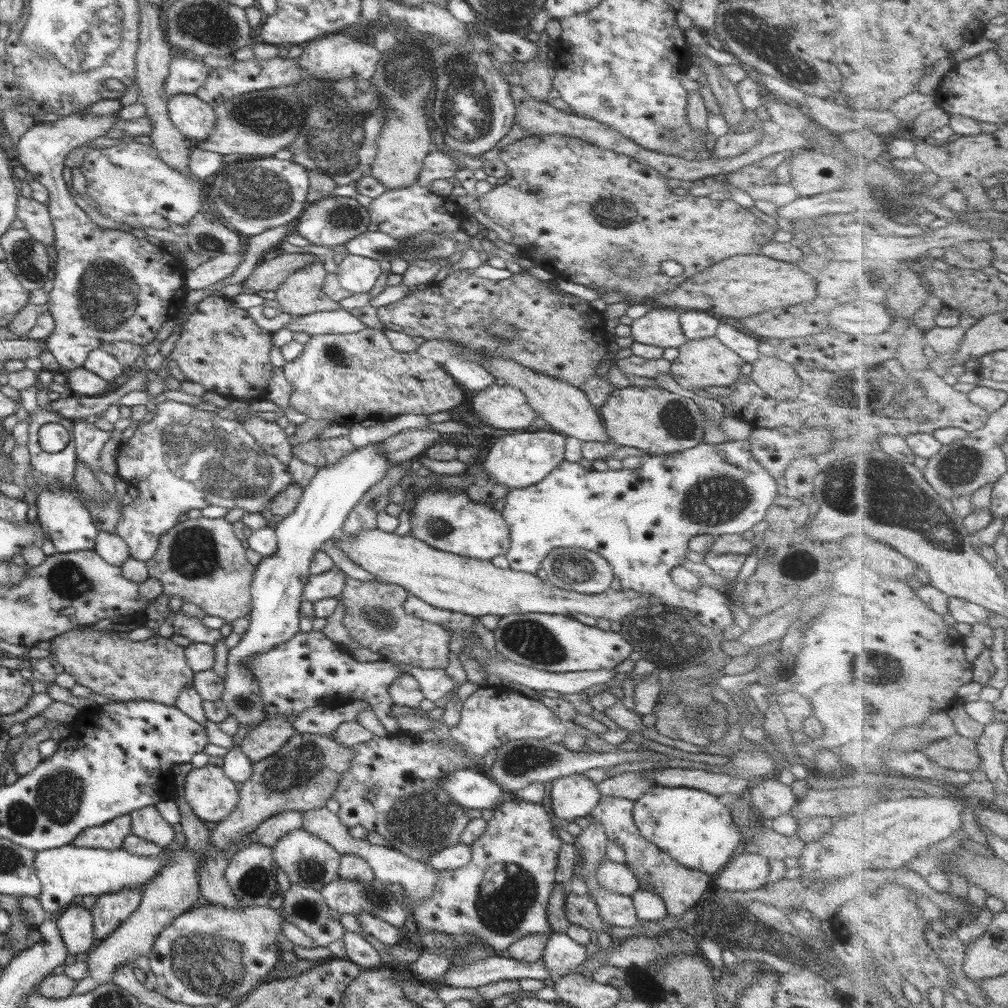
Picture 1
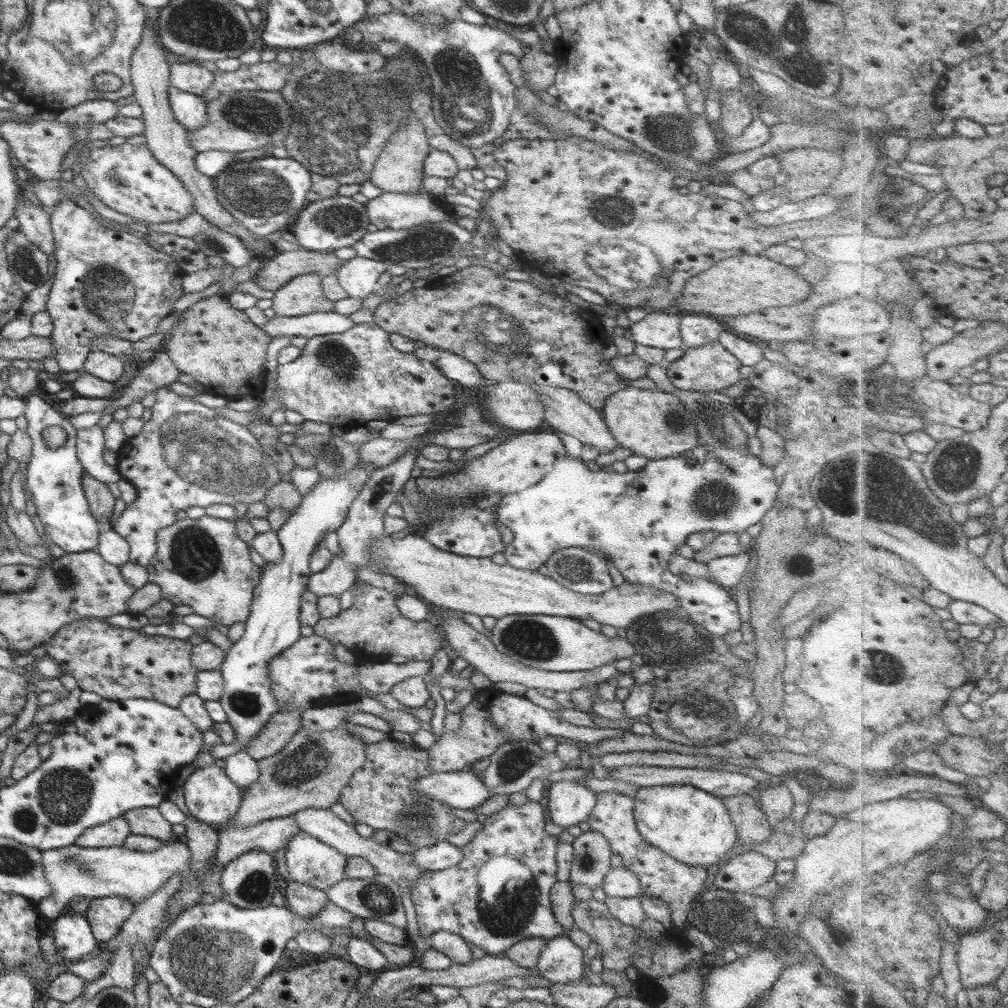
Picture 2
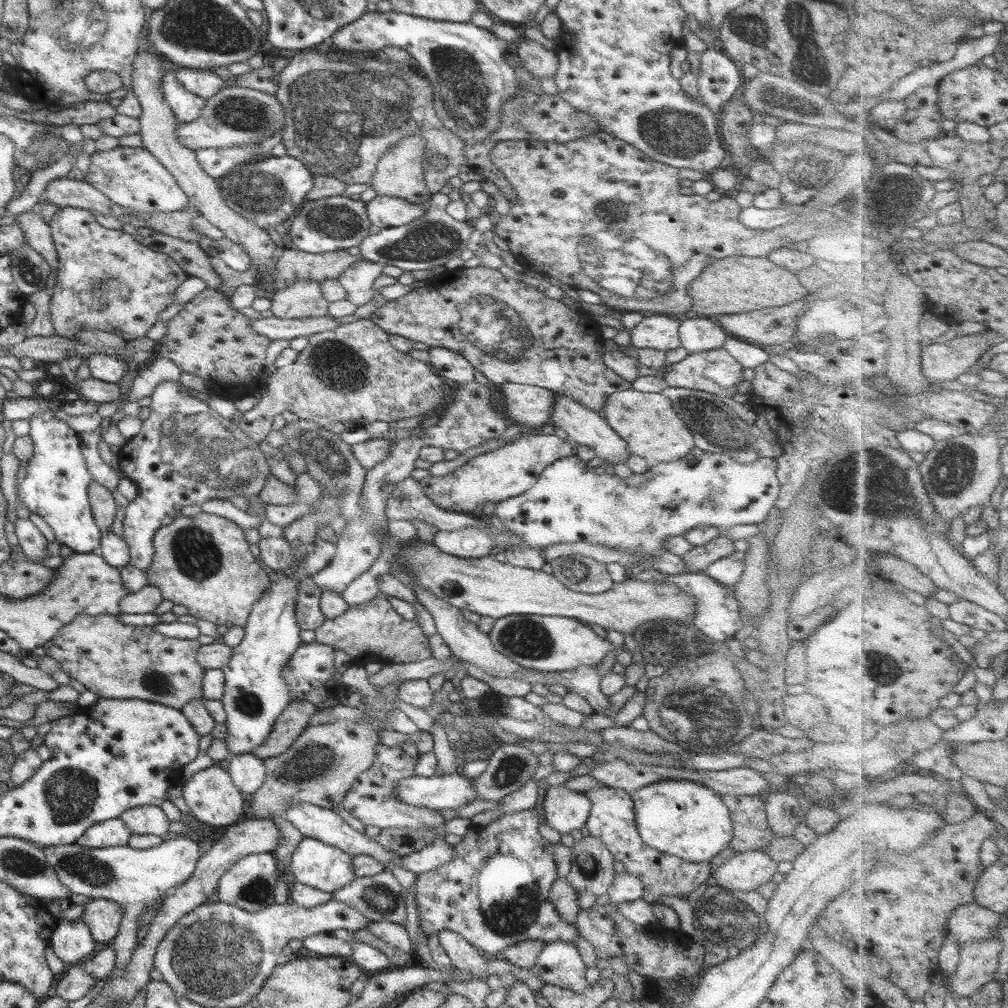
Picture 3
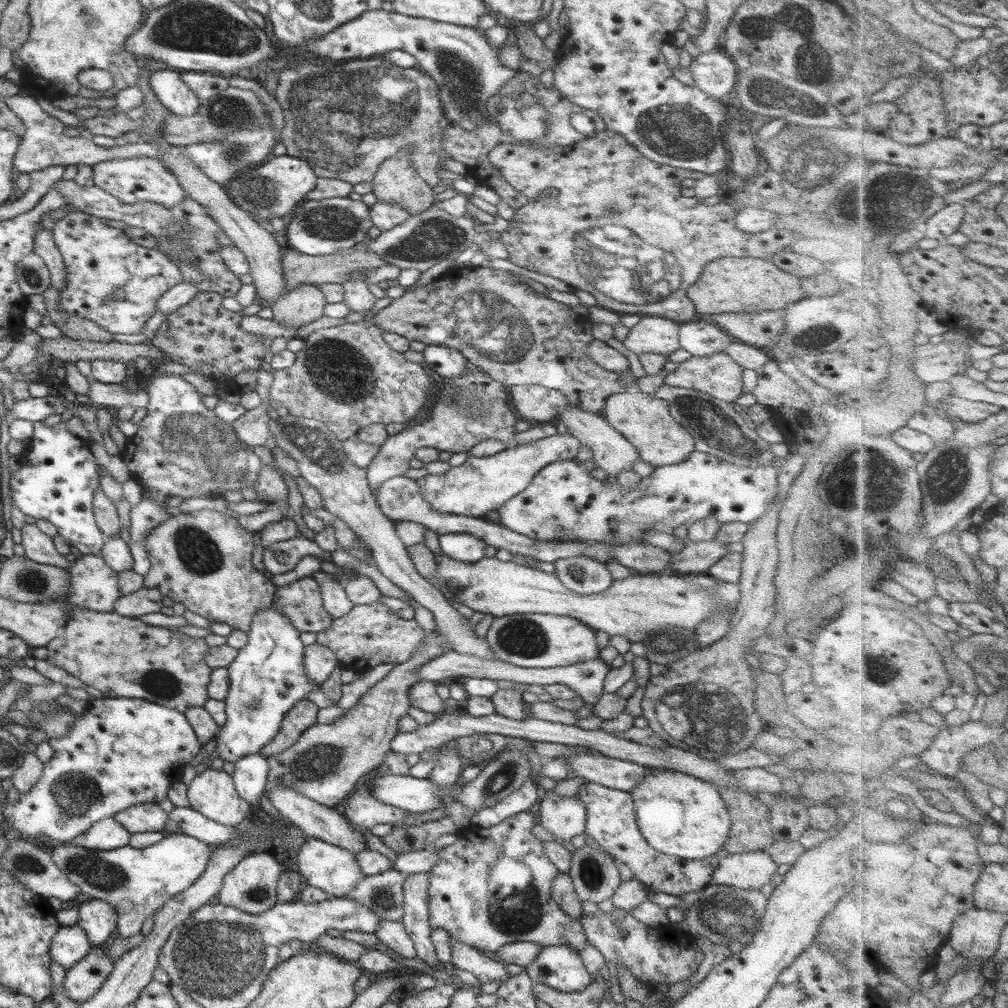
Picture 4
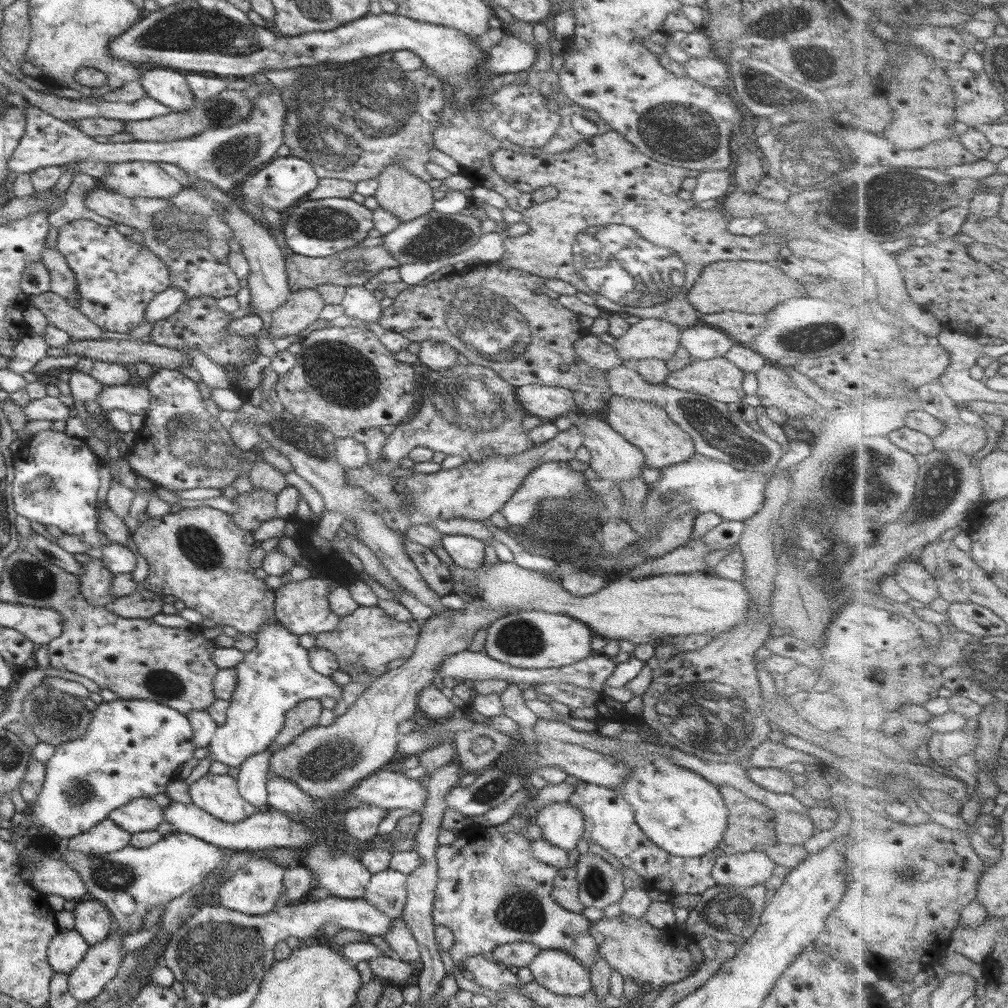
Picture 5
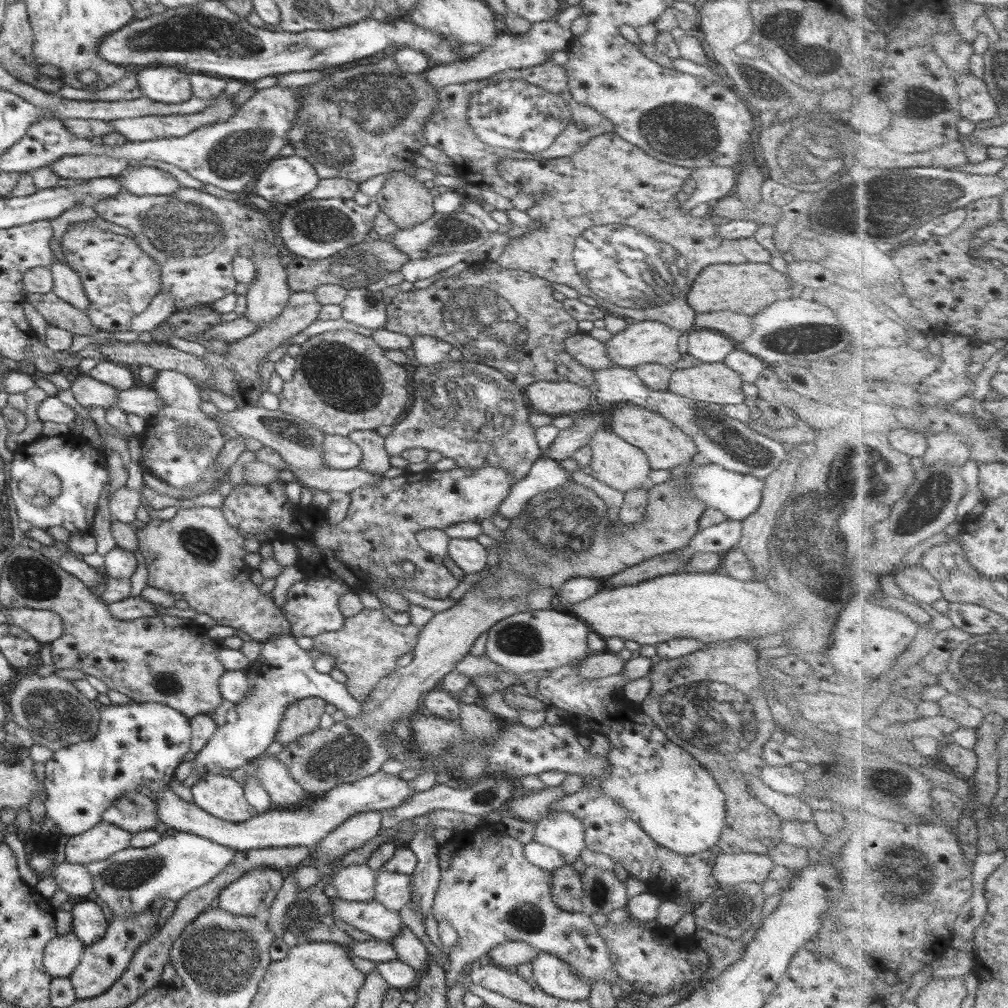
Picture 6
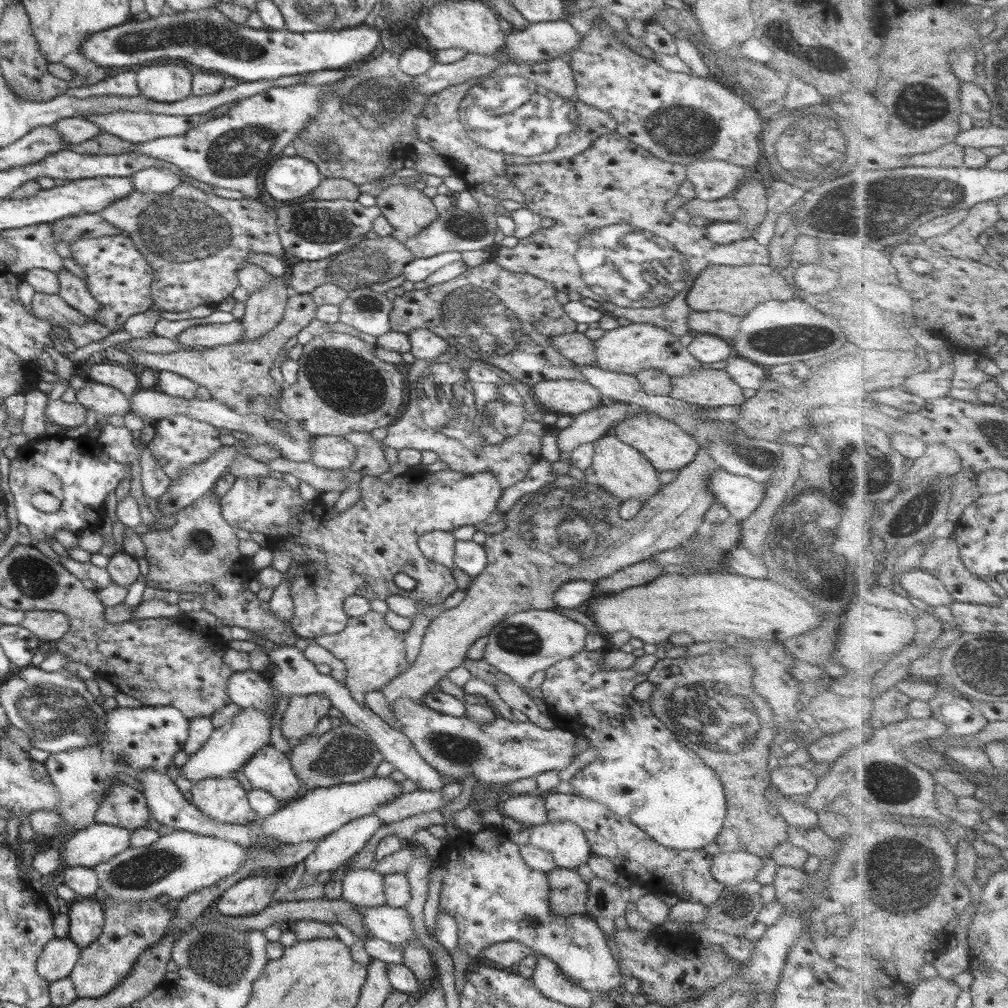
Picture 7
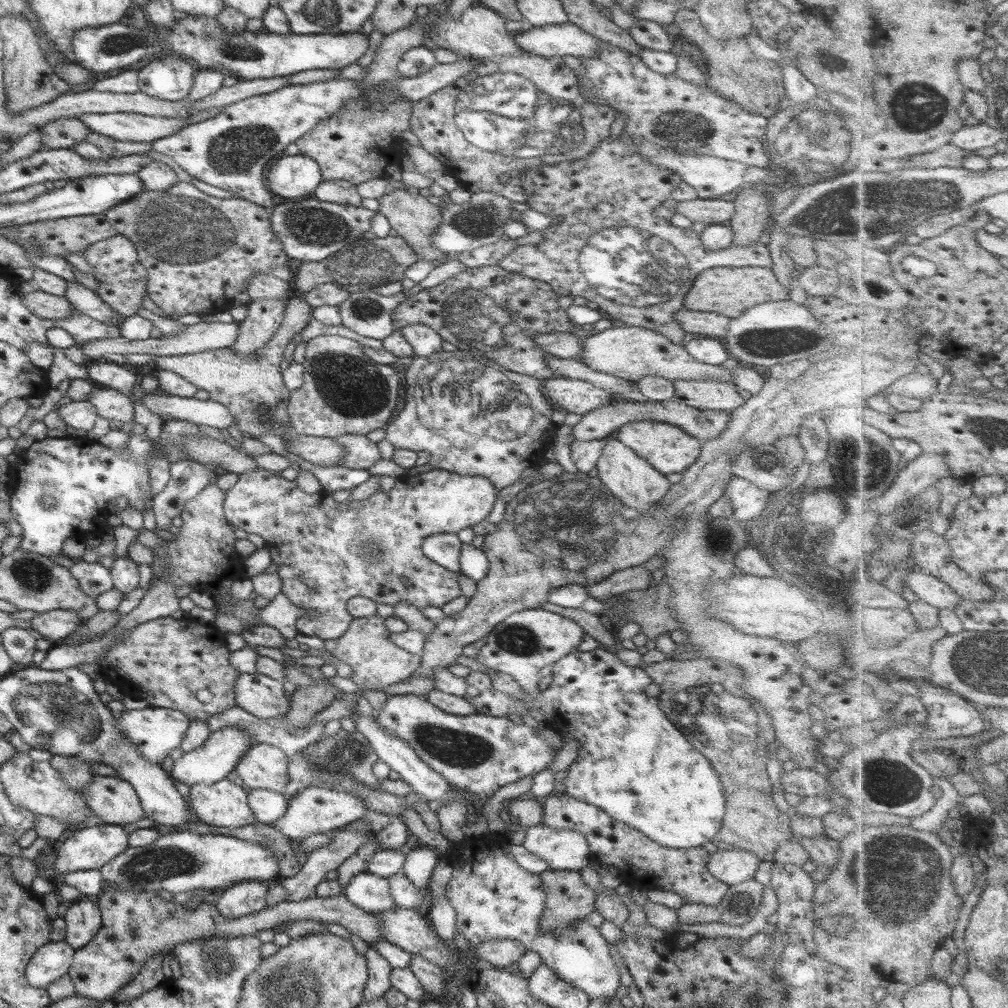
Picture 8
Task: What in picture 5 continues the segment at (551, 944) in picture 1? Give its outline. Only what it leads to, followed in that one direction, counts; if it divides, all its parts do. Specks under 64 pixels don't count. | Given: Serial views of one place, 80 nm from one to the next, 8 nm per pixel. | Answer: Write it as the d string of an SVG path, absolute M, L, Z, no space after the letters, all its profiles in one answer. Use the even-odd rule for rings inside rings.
M540 950L526 967L532 981L553 994L582 995L592 988L588 970L562 950Z

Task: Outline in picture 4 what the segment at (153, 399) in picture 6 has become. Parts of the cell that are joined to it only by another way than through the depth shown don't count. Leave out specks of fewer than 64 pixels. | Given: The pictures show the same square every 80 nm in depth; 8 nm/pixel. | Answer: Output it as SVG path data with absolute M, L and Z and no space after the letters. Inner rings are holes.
M95 380L89 381L87 398L94 407L103 407L109 410L117 410L119 407L129 405L135 408L147 406L148 394L145 391L127 392L120 384L101 384Z

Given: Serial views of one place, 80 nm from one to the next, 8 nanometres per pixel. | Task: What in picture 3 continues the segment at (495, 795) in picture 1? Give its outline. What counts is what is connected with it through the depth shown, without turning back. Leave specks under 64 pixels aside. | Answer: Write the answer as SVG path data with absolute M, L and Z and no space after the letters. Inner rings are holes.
M461 772L446 775L417 776L401 779L395 785L393 796L409 806L429 808L441 811L443 809L459 809L469 802L475 801L475 790Z

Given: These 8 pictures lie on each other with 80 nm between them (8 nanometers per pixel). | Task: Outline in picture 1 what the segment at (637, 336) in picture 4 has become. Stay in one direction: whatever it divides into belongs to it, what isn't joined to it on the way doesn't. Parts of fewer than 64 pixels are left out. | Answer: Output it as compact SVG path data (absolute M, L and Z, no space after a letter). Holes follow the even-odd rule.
M652 306L644 316L633 320L630 327L630 337L638 344L661 349L677 349L686 342L678 322L677 312L664 307Z

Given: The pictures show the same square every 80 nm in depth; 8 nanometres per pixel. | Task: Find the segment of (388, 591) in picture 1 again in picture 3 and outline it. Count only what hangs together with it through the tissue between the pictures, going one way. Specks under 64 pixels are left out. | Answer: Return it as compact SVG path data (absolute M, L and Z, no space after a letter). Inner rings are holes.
M383 593L361 604L348 607L345 613L335 618L327 618L313 630L314 640L332 646L333 650L341 650L352 659L352 664L406 663L431 657L429 642L417 621L403 620Z

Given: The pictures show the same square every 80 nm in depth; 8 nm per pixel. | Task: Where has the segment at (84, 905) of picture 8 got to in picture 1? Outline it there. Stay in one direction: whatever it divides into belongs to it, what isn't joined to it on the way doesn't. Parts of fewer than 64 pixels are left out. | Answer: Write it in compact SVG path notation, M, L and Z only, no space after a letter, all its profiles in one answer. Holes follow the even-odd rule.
M125 887L99 895L90 908L95 940L105 938L129 918L137 908L142 893L135 887Z

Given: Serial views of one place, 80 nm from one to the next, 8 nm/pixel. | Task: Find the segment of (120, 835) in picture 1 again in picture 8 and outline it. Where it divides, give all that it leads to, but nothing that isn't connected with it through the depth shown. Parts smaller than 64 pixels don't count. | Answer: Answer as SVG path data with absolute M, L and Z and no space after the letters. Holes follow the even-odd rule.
M101 824L76 830L55 852L52 871L67 874L77 870L100 870L128 848L128 835L118 825Z

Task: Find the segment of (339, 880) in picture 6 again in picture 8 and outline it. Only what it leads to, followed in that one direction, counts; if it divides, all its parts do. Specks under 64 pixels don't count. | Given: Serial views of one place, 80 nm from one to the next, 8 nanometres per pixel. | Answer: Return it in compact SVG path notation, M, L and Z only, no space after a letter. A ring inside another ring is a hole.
M362 871L349 879L341 894L357 908L371 914L379 914L397 907L388 890L386 878Z

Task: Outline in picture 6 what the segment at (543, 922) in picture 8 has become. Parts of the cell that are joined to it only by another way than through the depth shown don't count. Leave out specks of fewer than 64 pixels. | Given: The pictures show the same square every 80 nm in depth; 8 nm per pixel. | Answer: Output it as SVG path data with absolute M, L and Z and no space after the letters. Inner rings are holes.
M564 865L552 872L550 894L554 903L562 910L570 913L583 911L580 903L582 884L580 874L572 867Z

